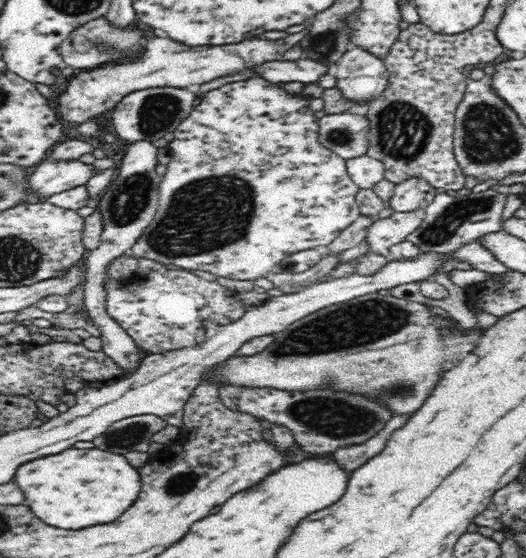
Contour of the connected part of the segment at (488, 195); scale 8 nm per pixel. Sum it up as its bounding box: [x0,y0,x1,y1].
[405,189,506,253]

